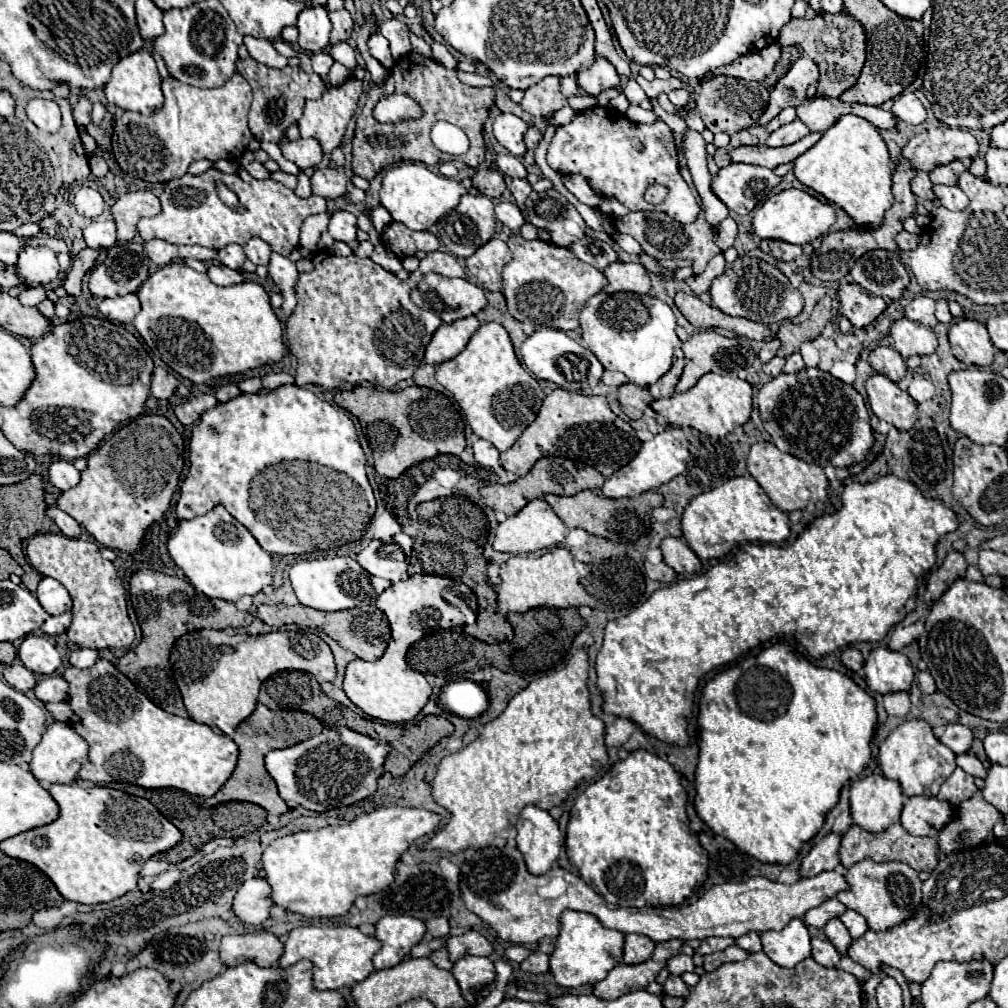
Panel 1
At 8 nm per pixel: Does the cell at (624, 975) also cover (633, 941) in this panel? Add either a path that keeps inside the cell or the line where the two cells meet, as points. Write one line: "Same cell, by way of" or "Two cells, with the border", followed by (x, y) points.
Two cells, with the border (622, 963), (634, 965), (641, 964), (642, 962), (649, 960), (652, 957), (652, 954), (654, 953), (655, 943)

